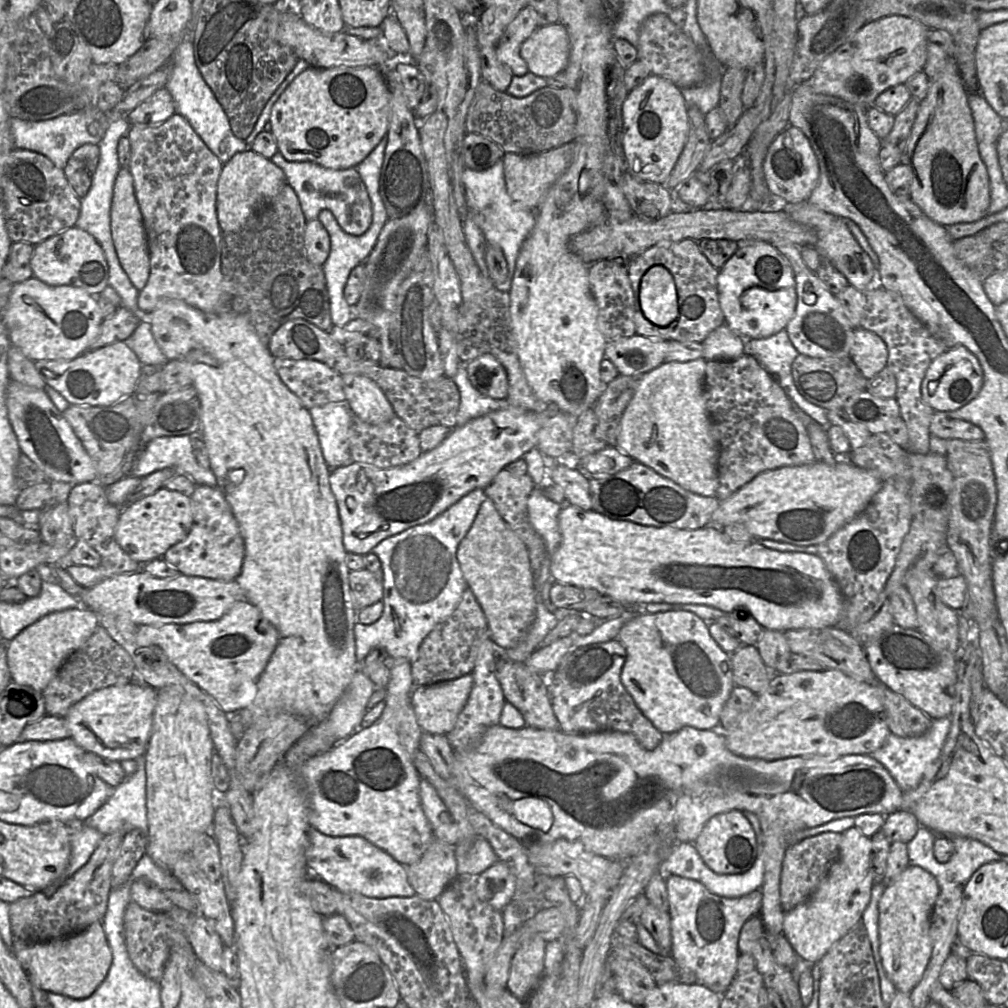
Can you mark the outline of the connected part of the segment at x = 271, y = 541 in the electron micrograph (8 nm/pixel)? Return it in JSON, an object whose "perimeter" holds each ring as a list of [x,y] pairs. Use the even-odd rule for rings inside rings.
{"perimeter":[[[179,299],[161,302],[150,314],[149,323],[153,337],[168,360],[179,361],[191,377],[191,385],[196,389],[201,404],[200,435],[209,456],[209,468],[216,477],[219,487],[239,524],[244,544],[245,556],[240,574],[235,579],[245,594],[246,601],[257,607],[262,615],[276,628],[279,640],[264,671],[256,682],[257,692],[252,703],[235,715],[245,717],[245,728],[264,714],[287,712],[305,719],[310,728],[325,720],[359,670],[356,659],[354,626],[357,623],[357,610],[349,586],[349,568],[343,546],[343,531],[335,496],[329,483],[331,469],[327,465],[321,450],[319,439],[309,409],[282,382],[274,367],[274,357],[267,345],[256,334],[252,324],[245,315],[238,313],[207,313]]]}

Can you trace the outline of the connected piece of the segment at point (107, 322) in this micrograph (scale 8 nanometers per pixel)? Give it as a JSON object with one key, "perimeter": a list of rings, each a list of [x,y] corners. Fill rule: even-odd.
{"perimeter":[[[118,306],[115,312],[102,320],[100,332],[88,349],[97,349],[127,339],[136,329],[140,319],[124,306]]]}

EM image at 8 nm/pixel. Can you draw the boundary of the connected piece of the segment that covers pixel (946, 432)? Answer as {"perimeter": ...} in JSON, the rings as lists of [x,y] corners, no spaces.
{"perimeter":[[[935,411],[930,423],[930,434],[942,439],[961,439],[965,441],[982,441],[984,431],[977,425],[961,419],[955,419],[946,412]]]}

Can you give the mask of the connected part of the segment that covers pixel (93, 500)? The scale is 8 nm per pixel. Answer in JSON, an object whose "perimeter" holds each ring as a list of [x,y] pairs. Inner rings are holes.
{"perimeter":[[[99,482],[74,485],[66,502],[73,521],[74,537],[77,541],[83,541],[95,549],[101,556],[101,562],[97,567],[71,565],[66,568],[76,583],[84,588],[90,588],[110,577],[143,572],[141,566],[143,563],[131,559],[115,540],[115,527],[123,507],[113,505],[108,501],[104,485]]]}

